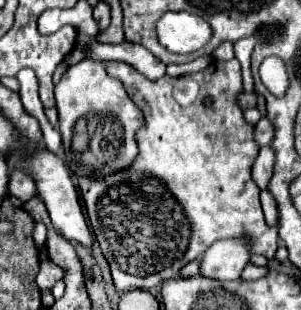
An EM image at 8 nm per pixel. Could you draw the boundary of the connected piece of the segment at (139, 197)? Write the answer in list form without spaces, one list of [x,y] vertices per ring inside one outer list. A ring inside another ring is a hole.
[[[235,58],[229,62],[213,60],[205,70],[182,76],[193,79],[200,86],[197,100],[188,105],[181,105],[174,95],[174,83],[179,77],[163,76],[153,82],[133,66],[121,62],[109,62],[107,72],[123,82],[129,98],[145,118],[143,128],[137,132],[139,154],[133,166],[127,166],[127,170],[119,170],[109,178],[101,178],[101,182],[79,178],[79,190],[87,206],[89,222],[103,256],[111,266],[115,288],[119,292],[133,288],[151,290],[161,282],[175,278],[185,264],[201,258],[213,242],[225,238],[247,236],[253,254],[263,254],[271,260],[277,252],[277,228],[265,224],[259,202],[261,190],[251,178],[251,166],[259,154],[259,146],[253,138],[253,126],[245,122],[237,100],[243,92],[239,62]],[[207,98],[211,104],[205,104]]]

